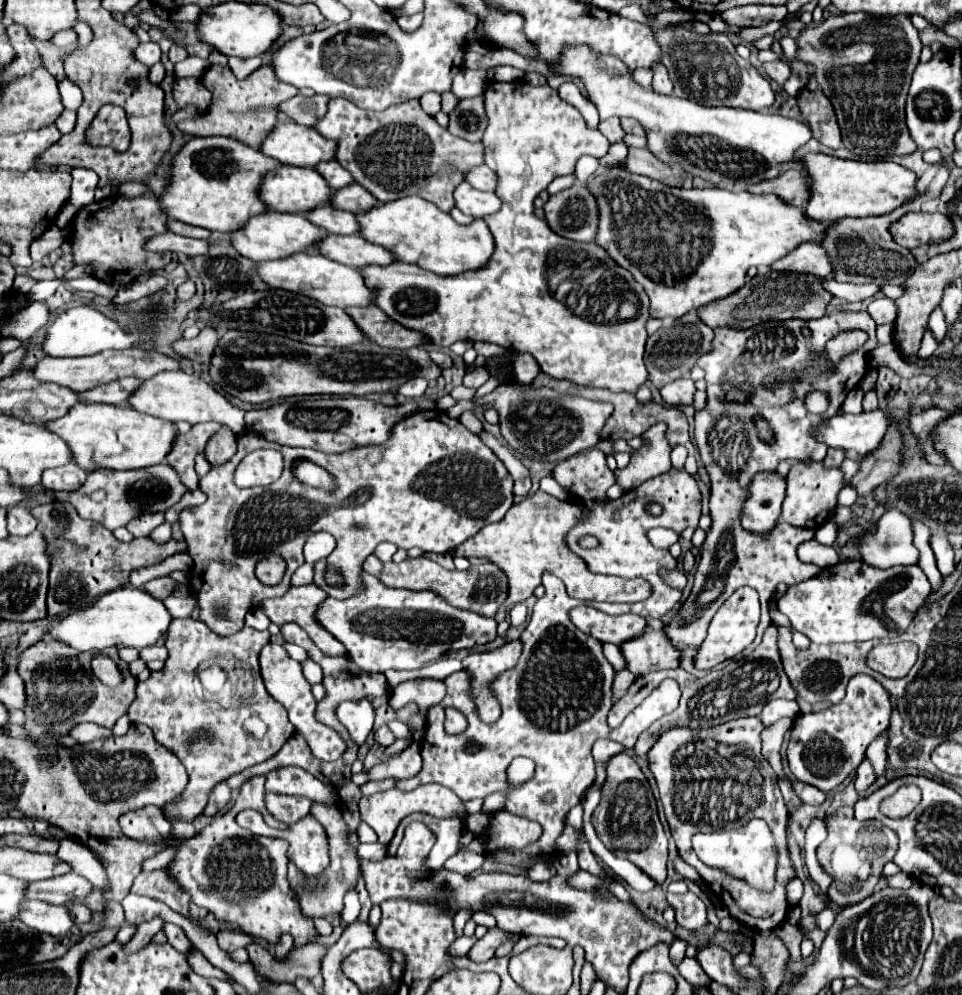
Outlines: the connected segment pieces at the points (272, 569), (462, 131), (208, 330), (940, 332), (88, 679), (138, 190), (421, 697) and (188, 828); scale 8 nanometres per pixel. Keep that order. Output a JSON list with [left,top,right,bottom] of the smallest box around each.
[[256,555,286,585],[448,95,486,143],[172,327,218,363],[928,307,946,345],[18,641,136,747],[118,183,146,197],[390,677,444,713],[172,821,196,837]]

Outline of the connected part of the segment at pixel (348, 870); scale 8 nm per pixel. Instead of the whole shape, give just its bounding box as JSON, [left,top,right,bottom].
[288,803,362,917]

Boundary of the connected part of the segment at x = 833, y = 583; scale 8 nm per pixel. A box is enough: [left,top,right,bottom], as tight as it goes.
[776,561,930,645]

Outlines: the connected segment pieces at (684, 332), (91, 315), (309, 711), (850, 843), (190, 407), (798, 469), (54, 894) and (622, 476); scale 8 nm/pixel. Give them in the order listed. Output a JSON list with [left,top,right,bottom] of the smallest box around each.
[[644,313,714,389],[40,305,144,357],[260,643,346,761],[818,807,898,907],[128,371,246,433],[778,461,844,529],[26,873,92,905],[616,423,670,491]]

